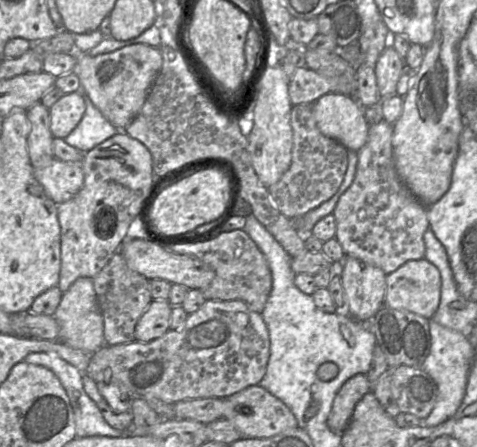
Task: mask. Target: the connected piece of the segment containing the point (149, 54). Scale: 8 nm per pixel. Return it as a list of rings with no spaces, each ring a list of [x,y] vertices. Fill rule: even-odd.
[[[133,44],[116,51],[90,56],[76,48],[76,73],[80,86],[103,116],[119,131],[124,131],[142,109],[149,91],[162,67],[159,47]]]

